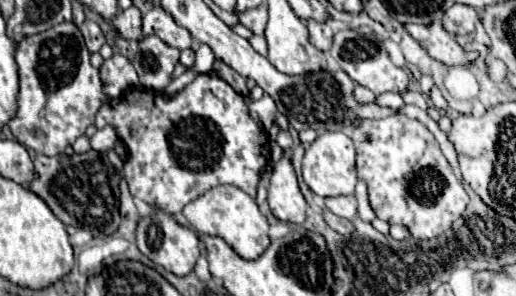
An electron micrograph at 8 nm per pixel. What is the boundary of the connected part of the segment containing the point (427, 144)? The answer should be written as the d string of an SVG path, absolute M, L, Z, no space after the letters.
M390 115L376 121L364 121L354 133L358 177L366 181L374 213L410 229L416 239L442 235L464 213L468 195L442 155L438 141L418 119Z

